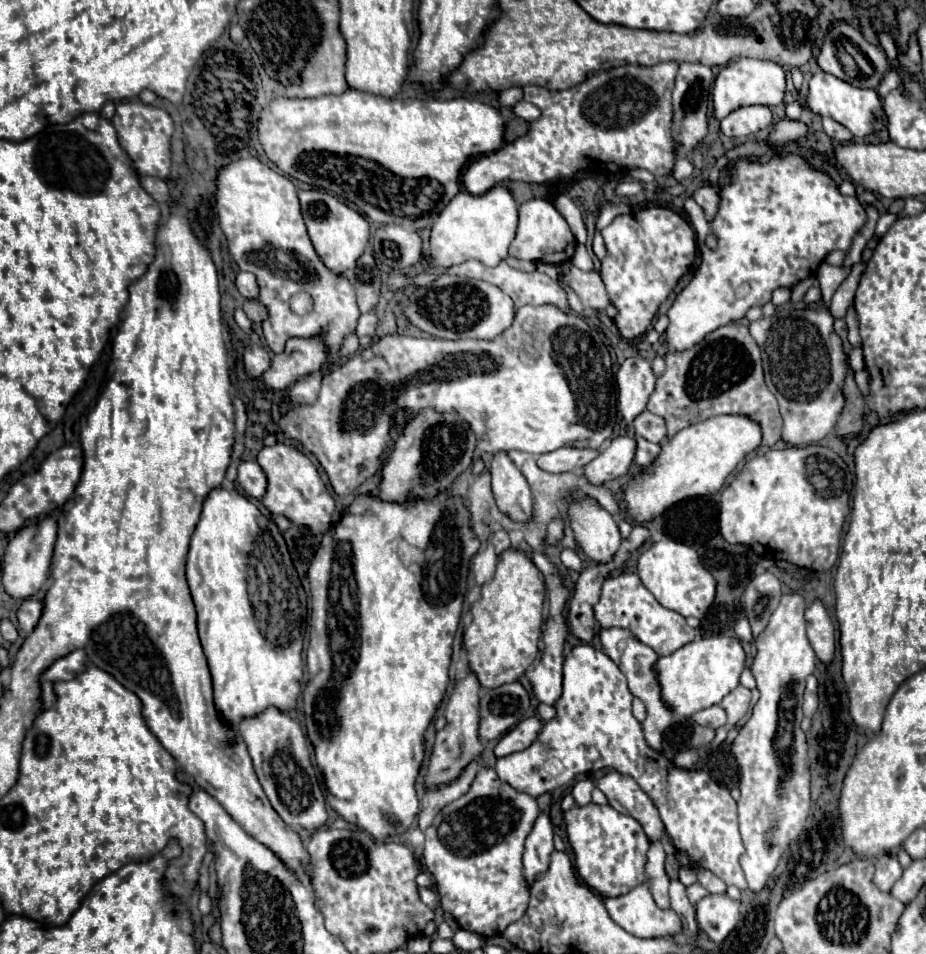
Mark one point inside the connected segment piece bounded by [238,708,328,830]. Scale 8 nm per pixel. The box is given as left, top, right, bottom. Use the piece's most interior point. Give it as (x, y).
(277, 745)

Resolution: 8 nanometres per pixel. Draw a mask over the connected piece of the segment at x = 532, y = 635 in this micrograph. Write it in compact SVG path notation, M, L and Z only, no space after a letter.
M504 550L500 554L492 582L482 586L480 600L472 604L472 622L464 630L470 668L486 688L516 682L538 658L538 640L544 624L546 586L532 558L522 550Z

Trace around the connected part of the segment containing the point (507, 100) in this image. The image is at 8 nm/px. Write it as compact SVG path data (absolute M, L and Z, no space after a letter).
M512 86L512 88L500 92L500 102L504 106L514 106L520 100L522 100L522 88L518 88L518 86Z

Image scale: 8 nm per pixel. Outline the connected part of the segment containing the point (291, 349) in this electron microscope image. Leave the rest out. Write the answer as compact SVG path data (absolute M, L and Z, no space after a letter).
M290 338L286 350L272 358L272 366L264 372L262 392L266 390L284 390L296 382L302 374L314 372L324 364L326 352L322 338Z

